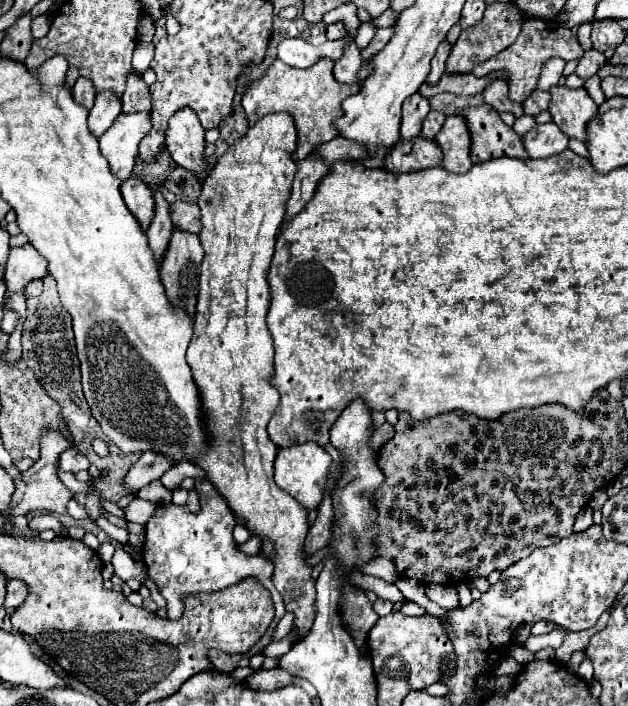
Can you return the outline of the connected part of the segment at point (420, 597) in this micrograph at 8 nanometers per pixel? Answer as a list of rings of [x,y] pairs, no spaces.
[[[399,579],[395,585],[399,587],[399,591],[403,593],[403,597],[405,597],[407,601],[417,603],[419,607],[423,607],[427,613],[431,613],[431,615],[435,615],[435,617],[443,617],[443,615],[445,615],[445,609],[441,609],[439,605],[435,605],[433,601],[427,599],[427,595],[425,595],[425,587],[419,585],[419,581]]]

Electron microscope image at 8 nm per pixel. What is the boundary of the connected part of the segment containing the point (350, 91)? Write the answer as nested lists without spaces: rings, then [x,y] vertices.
[[[323,57],[315,65],[307,69],[295,69],[279,59],[271,63],[271,67],[263,73],[263,77],[249,81],[245,93],[243,93],[243,109],[249,119],[249,127],[263,115],[275,113],[275,111],[285,111],[293,117],[295,127],[297,127],[297,151],[293,153],[293,159],[305,159],[315,145],[331,141],[337,137],[335,129],[331,129],[331,121],[339,117],[341,113],[341,101],[347,99],[349,95],[355,95],[359,91],[359,85],[341,85],[333,77],[333,61]]]

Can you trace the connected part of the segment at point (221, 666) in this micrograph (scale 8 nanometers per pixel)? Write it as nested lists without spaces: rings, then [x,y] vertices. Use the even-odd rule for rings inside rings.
[[[211,649],[211,651],[209,651],[209,661],[215,665],[215,669],[227,671],[227,673],[237,667],[237,663],[239,663],[241,657],[243,657],[243,655],[227,655],[227,653],[217,651],[217,649]]]

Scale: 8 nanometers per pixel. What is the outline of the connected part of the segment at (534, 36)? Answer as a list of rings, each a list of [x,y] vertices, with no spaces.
[[[525,19],[517,41],[511,47],[507,47],[505,51],[497,53],[495,57],[475,65],[473,75],[475,77],[483,77],[483,75],[489,75],[489,73],[495,73],[495,71],[503,71],[505,77],[507,77],[507,85],[509,85],[509,99],[515,101],[515,103],[523,103],[535,91],[541,65],[547,59],[561,57],[565,61],[571,61],[571,59],[579,59],[581,55],[583,55],[583,49],[579,45],[577,37],[573,37],[567,27],[563,27],[563,25],[555,23],[555,21]]]

